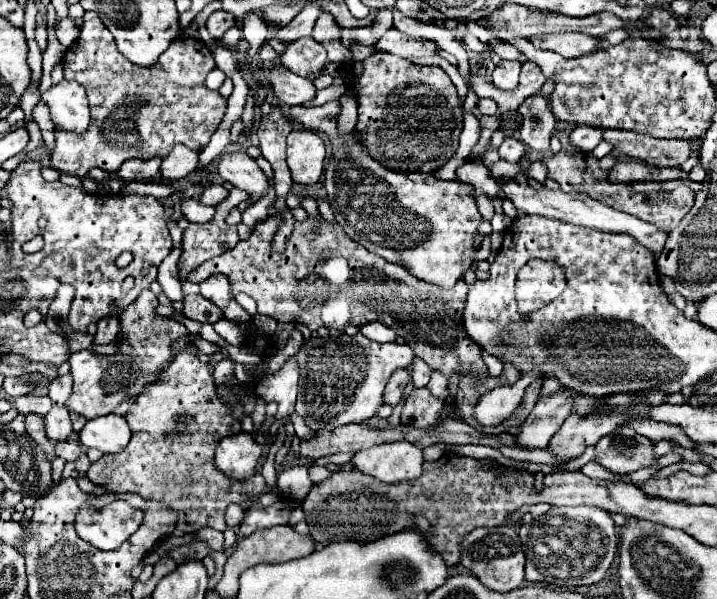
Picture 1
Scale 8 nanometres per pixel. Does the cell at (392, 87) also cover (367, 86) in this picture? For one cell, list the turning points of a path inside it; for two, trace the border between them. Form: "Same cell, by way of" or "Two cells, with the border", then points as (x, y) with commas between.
Same cell, by way of (381, 78)

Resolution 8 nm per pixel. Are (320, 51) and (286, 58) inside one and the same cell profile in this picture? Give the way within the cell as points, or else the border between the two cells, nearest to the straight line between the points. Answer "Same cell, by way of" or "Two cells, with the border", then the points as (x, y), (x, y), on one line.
Same cell, by way of (301, 42)

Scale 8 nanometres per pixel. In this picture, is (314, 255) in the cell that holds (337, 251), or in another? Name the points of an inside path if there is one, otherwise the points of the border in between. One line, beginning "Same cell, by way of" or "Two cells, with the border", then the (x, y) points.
Same cell, by way of (325, 254)

